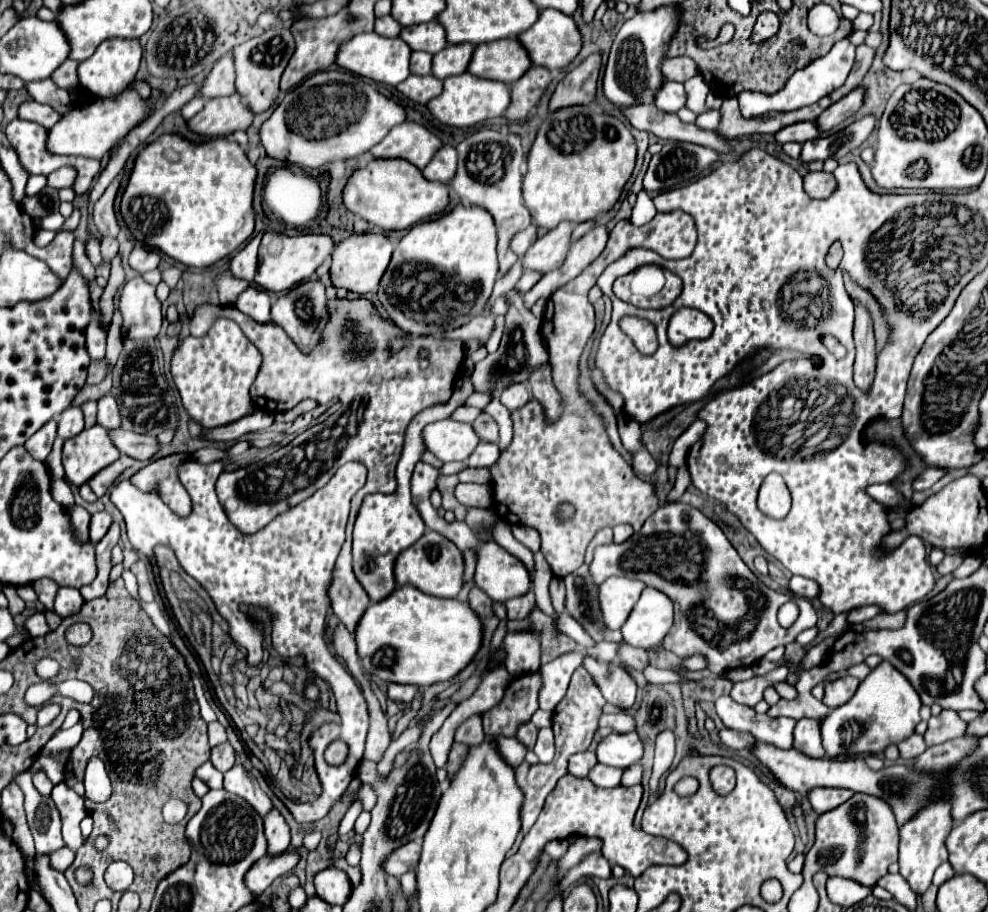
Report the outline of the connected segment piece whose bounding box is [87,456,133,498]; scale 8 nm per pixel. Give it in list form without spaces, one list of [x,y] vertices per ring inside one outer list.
[[[121,456],[113,466],[103,468],[103,472],[99,472],[97,476],[93,476],[93,480],[89,480],[87,484],[93,488],[93,492],[97,494],[97,498],[105,496],[107,490],[117,482],[117,478],[133,464],[133,458],[129,456]]]

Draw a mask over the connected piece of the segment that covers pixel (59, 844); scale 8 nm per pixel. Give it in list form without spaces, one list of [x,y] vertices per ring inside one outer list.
[[[29,772],[17,774],[15,782],[21,784],[21,790],[25,794],[25,812],[27,812],[27,822],[29,822],[31,834],[35,838],[37,854],[49,856],[51,852],[65,848],[65,842],[61,838],[59,812],[51,800],[51,796],[41,796],[37,792],[37,788],[31,782]]]

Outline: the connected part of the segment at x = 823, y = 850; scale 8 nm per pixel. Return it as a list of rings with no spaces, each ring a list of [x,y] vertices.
[[[855,794],[845,804],[821,814],[815,822],[815,844],[805,854],[803,886],[813,886],[811,876],[823,870],[827,876],[841,876],[857,880],[859,884],[873,888],[885,874],[891,862],[897,862],[899,828],[895,816],[881,798],[869,794]]]

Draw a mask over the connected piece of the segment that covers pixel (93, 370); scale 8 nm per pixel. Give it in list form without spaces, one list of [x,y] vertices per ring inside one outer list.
[[[101,360],[101,362],[91,362],[89,366],[89,378],[87,378],[87,384],[99,384],[107,374],[107,360]]]

